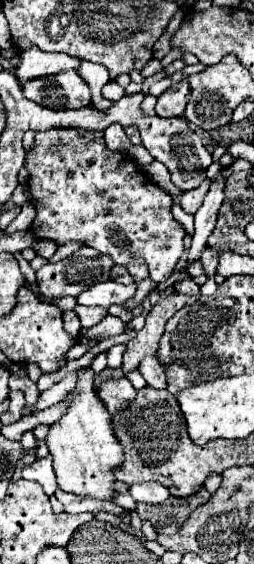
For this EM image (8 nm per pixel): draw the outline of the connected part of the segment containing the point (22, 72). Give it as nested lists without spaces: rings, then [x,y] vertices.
[[[30,48],[30,50],[22,50],[22,54],[20,54],[20,66],[16,68],[16,78],[18,78],[20,86],[24,86],[26,82],[30,82],[34,78],[74,70],[80,66],[80,62],[82,60],[66,56],[66,54],[42,52],[38,48]]]

